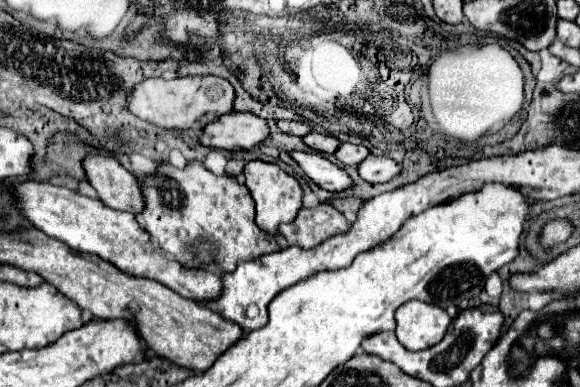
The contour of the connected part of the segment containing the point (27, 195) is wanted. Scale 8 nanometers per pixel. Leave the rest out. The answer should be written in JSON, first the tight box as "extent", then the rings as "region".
{"extent":[17,180,223,302],"region":[[[35,180],[17,184],[17,206],[21,208],[23,216],[47,236],[69,244],[69,248],[77,252],[97,254],[131,276],[153,278],[193,302],[209,302],[221,294],[223,284],[217,274],[211,274],[207,270],[187,270],[179,262],[171,262],[171,258],[159,246],[153,246],[151,236],[137,224],[135,216],[129,212],[113,210],[101,200],[81,196],[75,190]]]}

